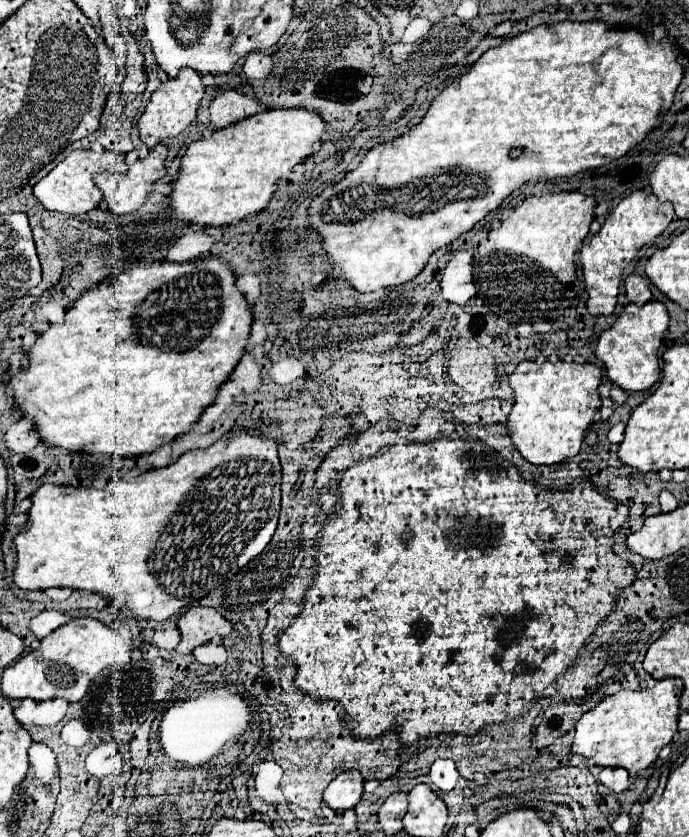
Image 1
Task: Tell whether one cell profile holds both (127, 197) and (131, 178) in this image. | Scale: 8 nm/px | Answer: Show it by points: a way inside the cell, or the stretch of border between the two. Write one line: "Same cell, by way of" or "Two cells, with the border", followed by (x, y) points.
Same cell, by way of (126, 188)

